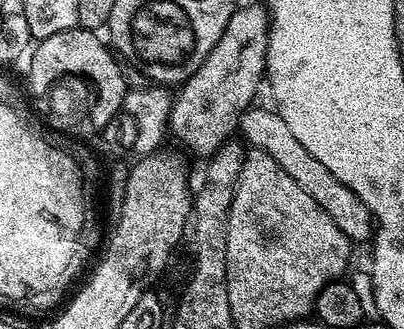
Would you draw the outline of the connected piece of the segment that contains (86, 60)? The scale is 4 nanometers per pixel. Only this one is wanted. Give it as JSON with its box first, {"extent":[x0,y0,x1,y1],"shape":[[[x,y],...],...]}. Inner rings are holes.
{"extent":[27,26,127,127],"shape":[[[76,26],[63,33],[55,33],[55,37],[40,40],[32,48],[28,59],[27,91],[30,96],[36,91],[45,91],[45,87],[49,87],[49,79],[53,79],[53,75],[61,75],[61,71],[85,71],[85,75],[89,75],[89,79],[97,83],[97,91],[101,91],[101,99],[97,99],[97,111],[93,111],[93,115],[97,115],[97,123],[105,127],[114,122],[118,118],[117,111],[119,115],[125,106],[127,84],[125,75],[121,72],[122,64],[118,56],[107,46],[106,40],[96,31],[86,31],[85,28]]]}

